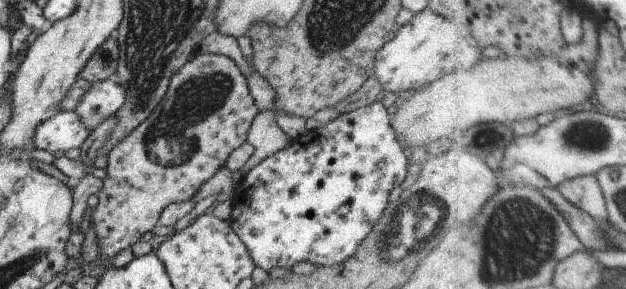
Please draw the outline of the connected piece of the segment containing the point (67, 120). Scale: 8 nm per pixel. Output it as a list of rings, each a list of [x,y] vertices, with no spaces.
[[[72,111],[60,112],[37,125],[31,142],[48,153],[79,148],[91,132]]]

